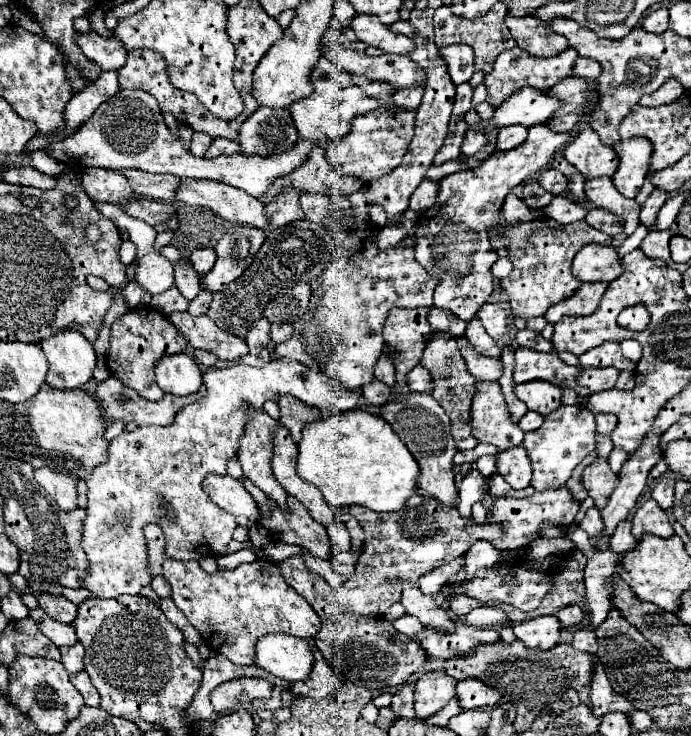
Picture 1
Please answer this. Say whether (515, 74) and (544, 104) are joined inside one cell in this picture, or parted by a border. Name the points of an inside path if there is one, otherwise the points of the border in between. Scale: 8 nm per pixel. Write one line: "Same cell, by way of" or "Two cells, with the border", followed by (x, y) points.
Two cells, with the border (494, 108), (502, 105), (503, 101), (511, 93), (514, 93), (522, 86), (530, 85), (539, 89), (549, 88)

